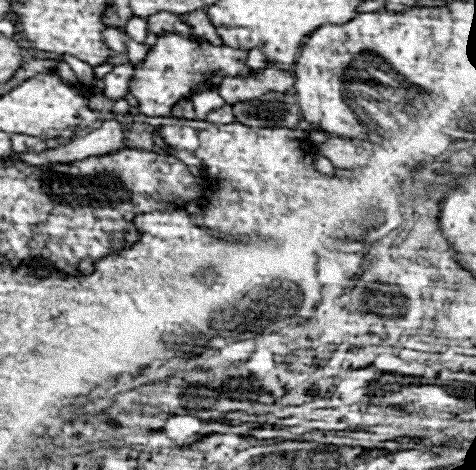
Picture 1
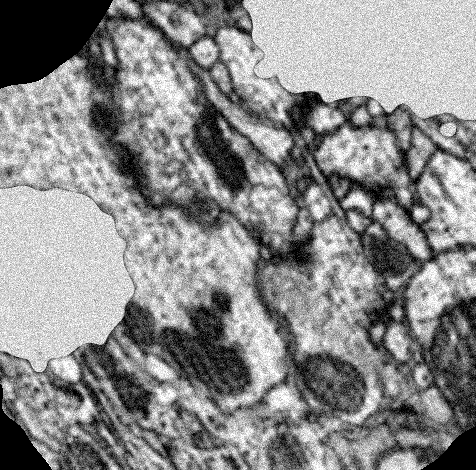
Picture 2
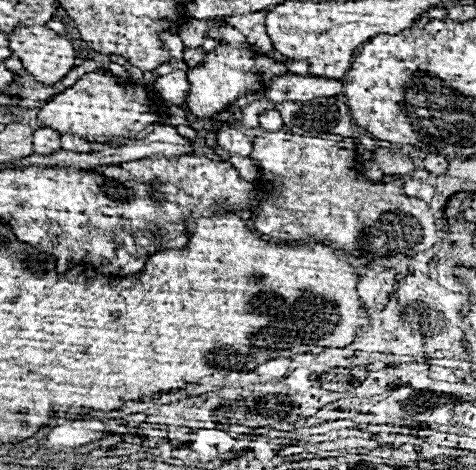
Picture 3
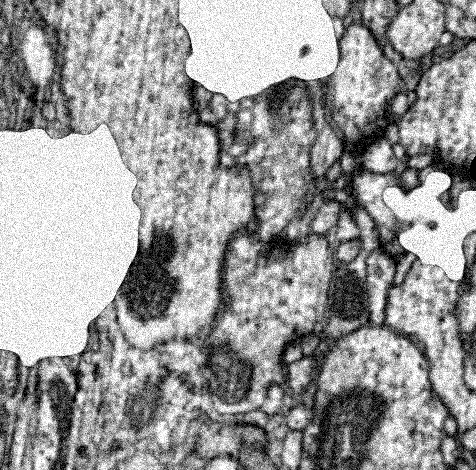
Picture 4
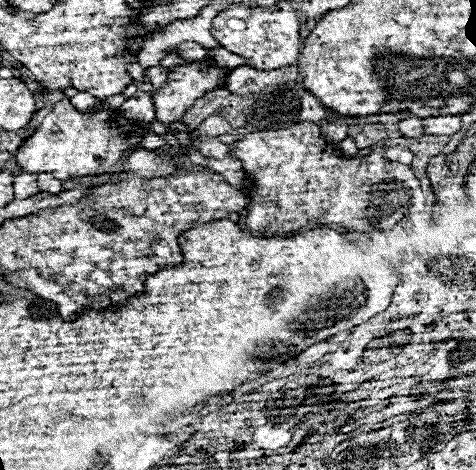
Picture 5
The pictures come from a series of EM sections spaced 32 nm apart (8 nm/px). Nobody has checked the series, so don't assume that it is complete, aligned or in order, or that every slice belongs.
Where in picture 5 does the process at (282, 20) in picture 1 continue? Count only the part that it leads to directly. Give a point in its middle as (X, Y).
(271, 37)

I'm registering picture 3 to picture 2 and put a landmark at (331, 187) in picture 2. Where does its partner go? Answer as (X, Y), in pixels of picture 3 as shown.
(229, 122)

